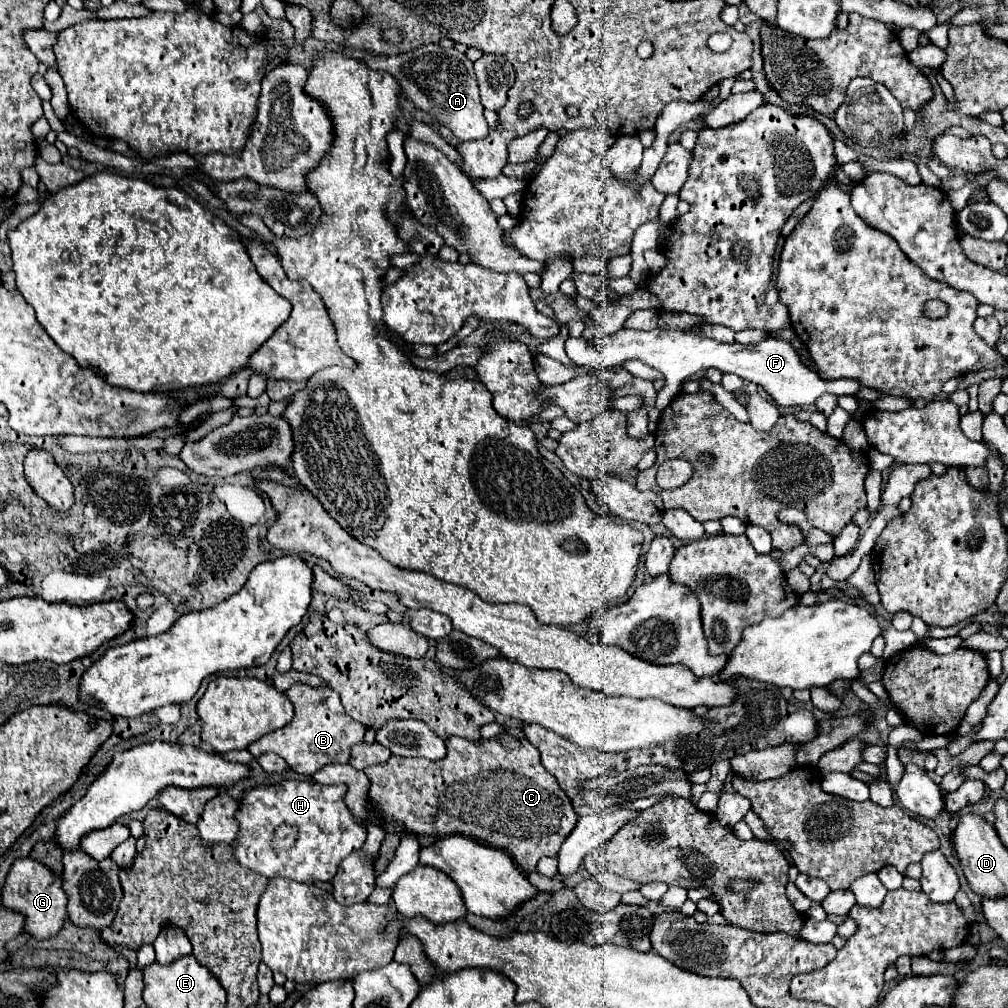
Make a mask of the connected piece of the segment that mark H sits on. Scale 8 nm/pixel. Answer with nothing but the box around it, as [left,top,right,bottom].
[233,779,367,883]

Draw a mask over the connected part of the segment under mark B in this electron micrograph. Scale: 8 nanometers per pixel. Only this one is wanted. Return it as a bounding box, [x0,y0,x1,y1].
[249,683,365,777]

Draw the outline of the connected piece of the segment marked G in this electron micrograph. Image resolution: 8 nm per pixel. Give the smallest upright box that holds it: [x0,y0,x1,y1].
[1,857,67,939]

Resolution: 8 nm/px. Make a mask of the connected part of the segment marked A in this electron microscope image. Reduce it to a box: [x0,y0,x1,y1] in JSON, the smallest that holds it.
[361,43,489,141]

